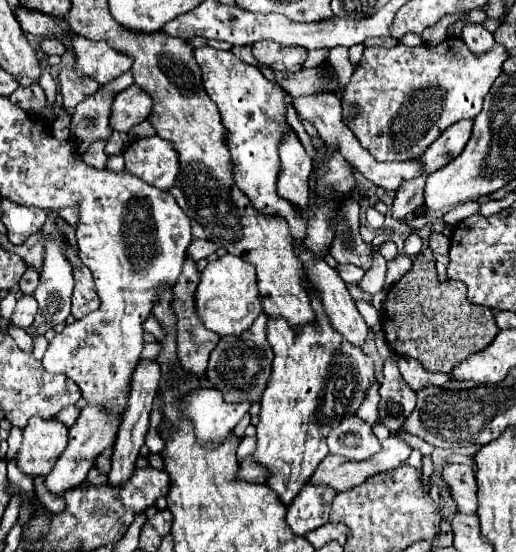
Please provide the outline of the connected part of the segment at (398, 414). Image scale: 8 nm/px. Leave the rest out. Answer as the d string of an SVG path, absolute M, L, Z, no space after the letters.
M392 355L390 359L384 361L384 383L380 385L380 423L386 425L390 433L396 433L402 429L404 421L408 419L414 407L416 407L416 393L406 385L402 375L398 373L396 355Z

